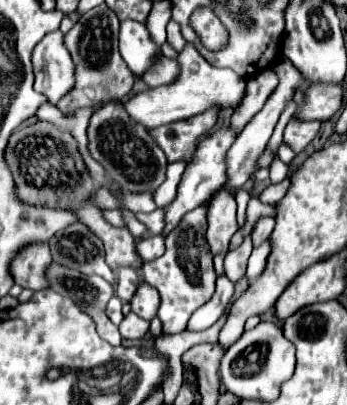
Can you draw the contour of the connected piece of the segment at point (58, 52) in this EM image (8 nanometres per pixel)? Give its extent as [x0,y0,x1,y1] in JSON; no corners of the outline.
[35,31,75,105]

